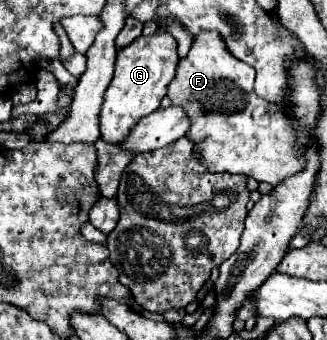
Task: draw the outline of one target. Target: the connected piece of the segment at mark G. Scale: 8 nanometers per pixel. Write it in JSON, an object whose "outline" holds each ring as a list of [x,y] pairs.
{"outline":[[[164,30],[148,38],[136,38],[132,44],[118,50],[114,78],[104,92],[104,106],[100,110],[100,134],[106,142],[120,144],[142,116],[148,116],[160,106],[166,96],[166,86],[176,76],[176,64],[178,44]]]}

